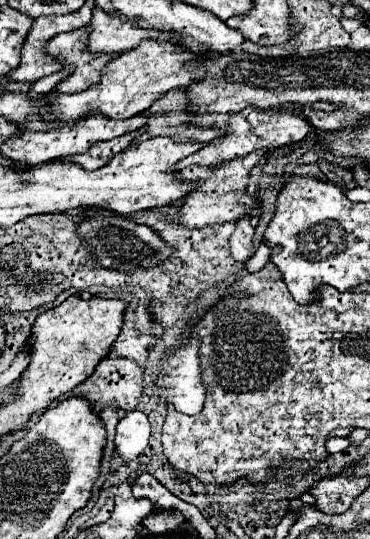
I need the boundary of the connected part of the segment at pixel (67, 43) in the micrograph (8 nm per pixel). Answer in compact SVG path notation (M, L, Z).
M76 29L70 33L60 33L46 43L46 55L56 59L62 69L72 71L72 75L64 77L56 83L56 93L78 93L98 83L102 67L118 57L118 55L90 55L86 51L86 29Z

